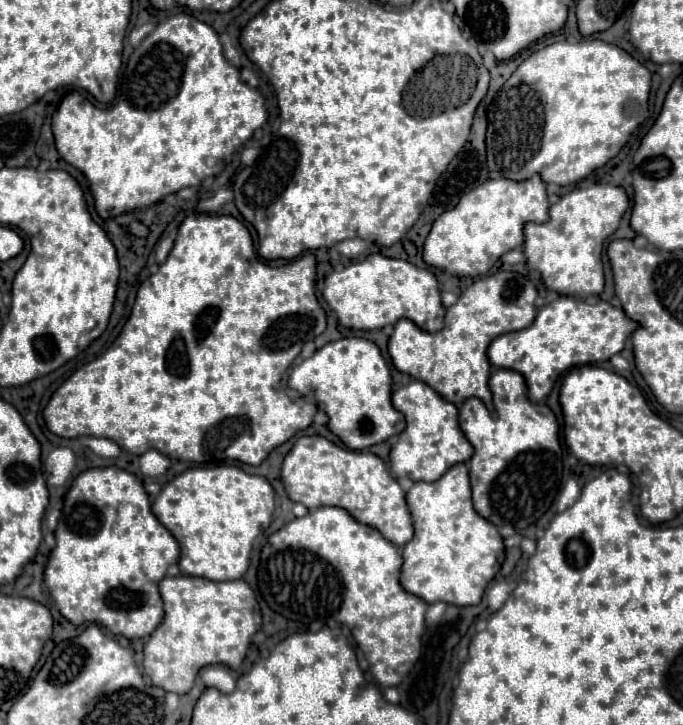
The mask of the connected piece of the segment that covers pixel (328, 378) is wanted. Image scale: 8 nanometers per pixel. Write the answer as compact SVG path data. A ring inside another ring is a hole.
M345 337L323 345L309 359L291 367L287 385L313 397L329 417L327 429L353 451L383 443L405 429L403 415L391 405L389 367L373 341Z

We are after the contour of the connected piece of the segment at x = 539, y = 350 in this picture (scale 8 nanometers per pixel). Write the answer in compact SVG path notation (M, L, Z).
M557 297L537 311L531 327L499 335L487 349L489 363L501 369L513 369L525 377L527 397L537 403L553 389L555 381L575 365L607 361L625 347L625 339L635 331L637 323L627 319L623 309L605 301L595 305L577 297Z

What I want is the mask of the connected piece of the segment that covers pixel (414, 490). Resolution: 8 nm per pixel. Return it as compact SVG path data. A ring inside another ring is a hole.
M459 463L451 467L439 481L427 483L417 481L407 491L407 507L413 517L415 537L403 547L403 565L401 565L401 577L399 583L405 591L421 597L425 603L453 603L453 605L477 605L483 597L483 591L487 583L495 577L501 553L505 551L501 535L493 523L487 519L481 519L477 511L473 511L471 503L471 485L469 485L469 469L465 463Z

